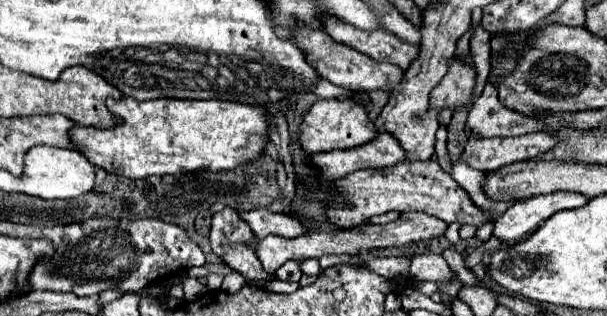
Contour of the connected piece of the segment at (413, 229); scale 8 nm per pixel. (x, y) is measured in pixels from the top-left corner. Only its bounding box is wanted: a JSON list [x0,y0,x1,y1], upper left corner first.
[254,211,446,275]

